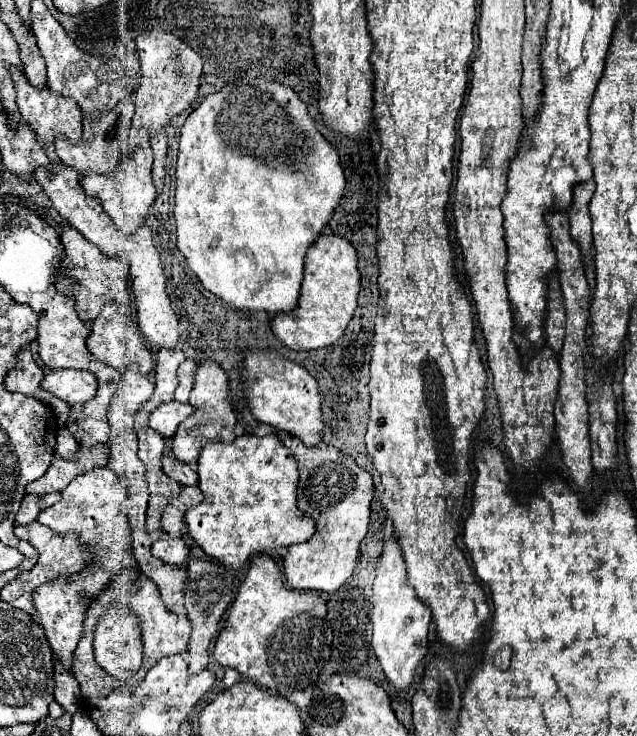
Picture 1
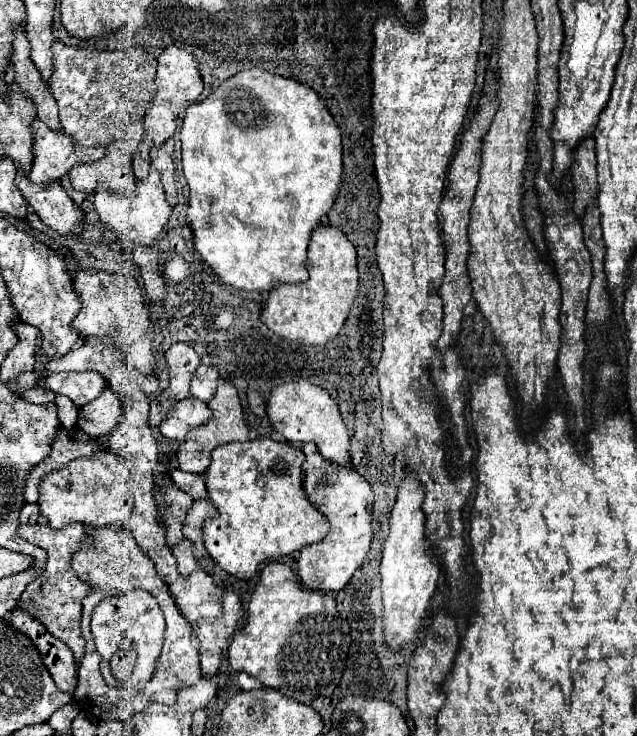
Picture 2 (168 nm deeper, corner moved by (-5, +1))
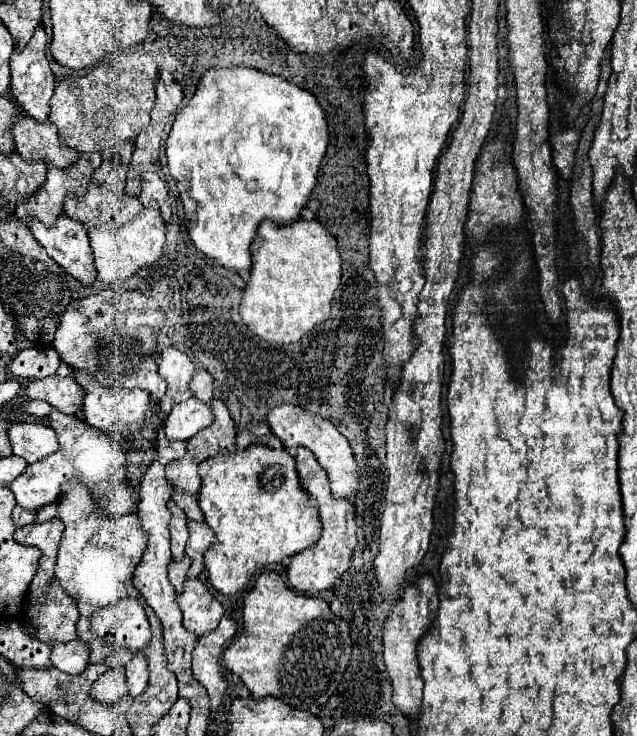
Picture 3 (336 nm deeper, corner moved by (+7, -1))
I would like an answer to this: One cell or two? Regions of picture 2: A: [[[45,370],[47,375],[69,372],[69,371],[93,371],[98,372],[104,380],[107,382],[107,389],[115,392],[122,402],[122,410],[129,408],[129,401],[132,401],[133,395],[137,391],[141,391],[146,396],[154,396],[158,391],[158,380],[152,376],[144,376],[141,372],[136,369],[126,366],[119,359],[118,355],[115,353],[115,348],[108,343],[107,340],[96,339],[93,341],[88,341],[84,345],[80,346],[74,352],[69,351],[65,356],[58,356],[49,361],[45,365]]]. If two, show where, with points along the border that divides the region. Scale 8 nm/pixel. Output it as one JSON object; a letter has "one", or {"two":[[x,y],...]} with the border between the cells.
{"A":"one"}

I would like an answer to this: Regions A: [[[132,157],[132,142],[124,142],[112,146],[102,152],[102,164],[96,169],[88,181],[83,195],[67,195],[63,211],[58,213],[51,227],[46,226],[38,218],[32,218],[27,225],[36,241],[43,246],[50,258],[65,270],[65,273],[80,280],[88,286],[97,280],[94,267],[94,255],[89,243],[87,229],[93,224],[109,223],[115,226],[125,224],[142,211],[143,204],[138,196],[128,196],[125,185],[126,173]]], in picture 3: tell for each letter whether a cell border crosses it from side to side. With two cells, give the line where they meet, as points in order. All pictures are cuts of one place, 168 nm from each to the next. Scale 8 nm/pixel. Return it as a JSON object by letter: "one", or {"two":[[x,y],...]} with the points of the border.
{"A":{"two":[[63,210],[68,215],[75,217],[86,229]]}}

